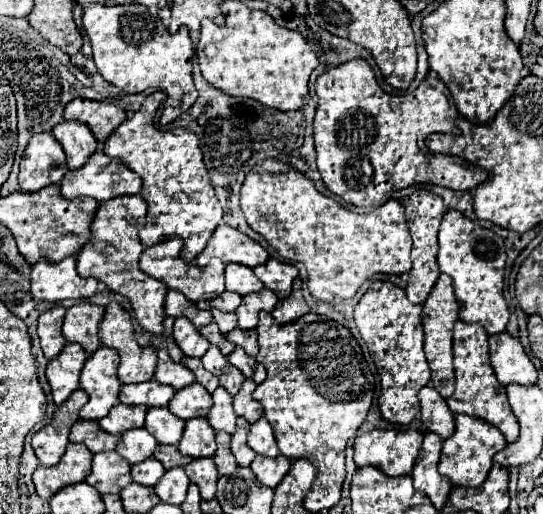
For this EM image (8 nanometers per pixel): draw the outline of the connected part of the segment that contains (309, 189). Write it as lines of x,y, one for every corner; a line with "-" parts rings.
263,160
257,164
241,186
241,210
247,224
259,232
283,258
305,264
309,272
309,292
323,302
341,302
353,298
365,280
373,274
403,274
411,270
411,236
405,224
405,208
397,200
389,200
369,214
355,214
337,200
317,192
315,184
301,172
279,160

